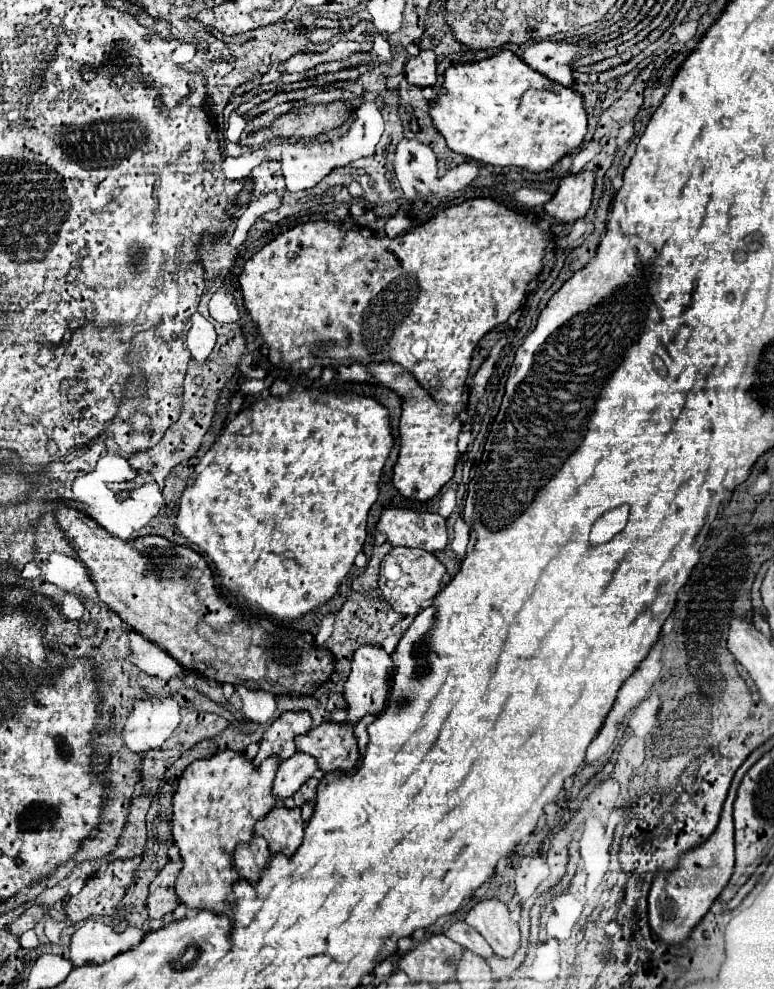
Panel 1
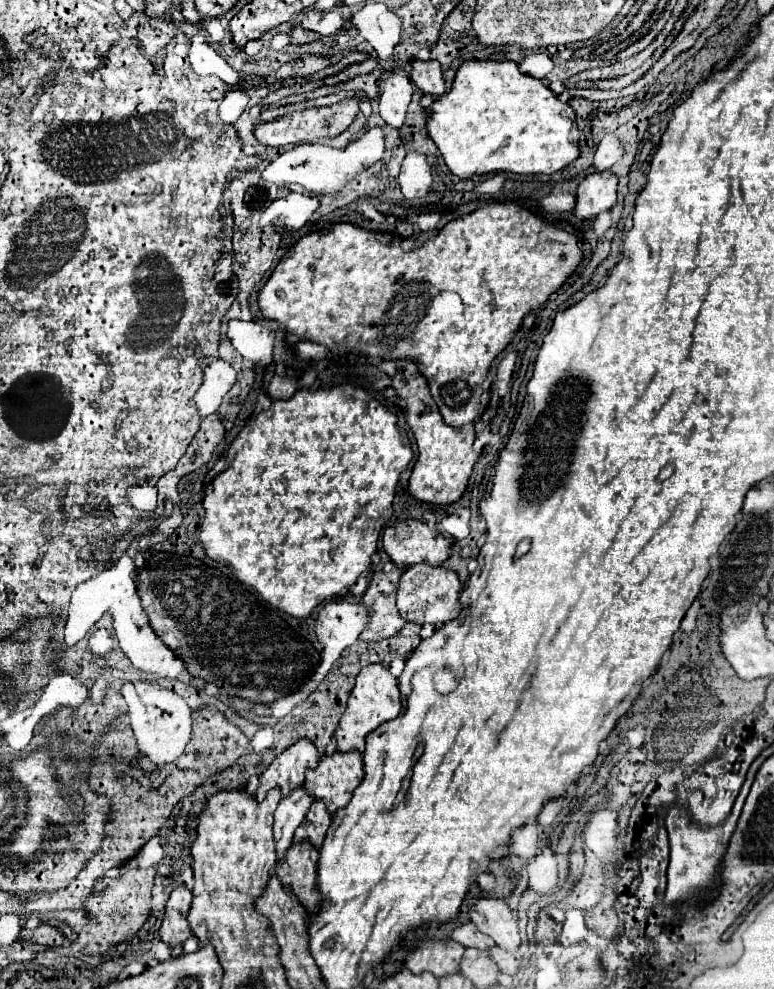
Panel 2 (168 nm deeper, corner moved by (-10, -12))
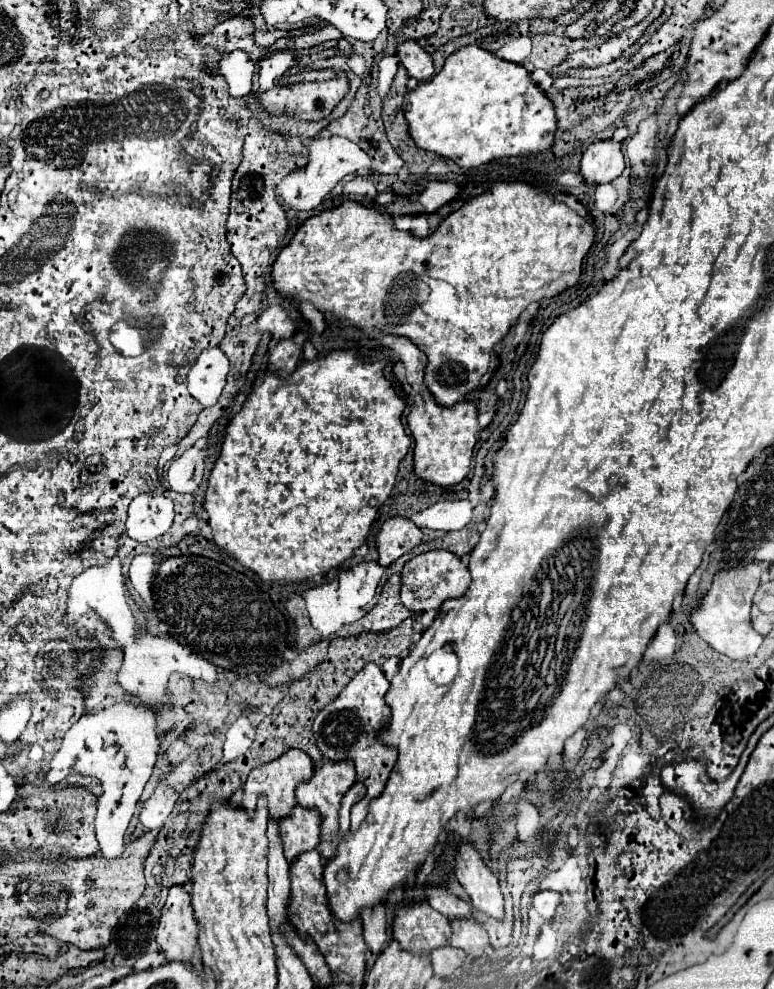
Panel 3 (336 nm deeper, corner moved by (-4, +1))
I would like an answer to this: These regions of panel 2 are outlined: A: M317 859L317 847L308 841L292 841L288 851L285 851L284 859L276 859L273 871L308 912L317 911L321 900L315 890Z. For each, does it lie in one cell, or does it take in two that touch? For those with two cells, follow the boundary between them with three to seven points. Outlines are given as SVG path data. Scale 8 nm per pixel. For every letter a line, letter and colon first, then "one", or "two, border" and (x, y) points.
A: one

